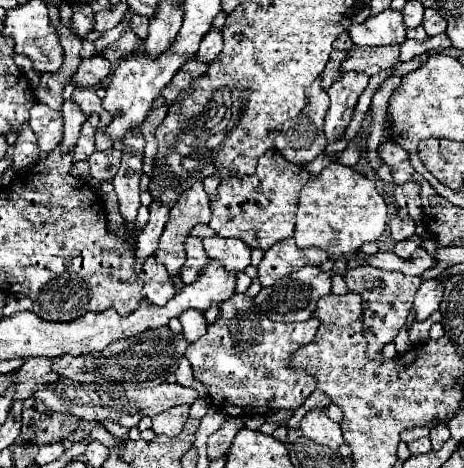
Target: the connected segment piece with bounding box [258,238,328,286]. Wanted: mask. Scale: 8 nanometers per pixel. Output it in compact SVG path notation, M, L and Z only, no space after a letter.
M286 238L264 252L258 264L258 280L262 286L272 286L276 280L296 272L306 264L320 266L328 260L328 254L320 248L298 248L294 238Z

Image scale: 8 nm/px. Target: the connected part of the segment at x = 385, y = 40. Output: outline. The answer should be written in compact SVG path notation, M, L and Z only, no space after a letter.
M384 10L376 16L370 16L362 24L354 24L350 28L350 38L356 46L376 48L376 46L392 46L406 42L406 26L402 12Z

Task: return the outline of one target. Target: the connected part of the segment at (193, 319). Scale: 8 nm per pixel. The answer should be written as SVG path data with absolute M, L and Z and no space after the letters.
M186 310L180 316L180 322L182 322L182 332L184 332L184 336L190 342L194 342L196 338L200 338L206 332L206 328L208 328L204 312L198 312L198 310Z

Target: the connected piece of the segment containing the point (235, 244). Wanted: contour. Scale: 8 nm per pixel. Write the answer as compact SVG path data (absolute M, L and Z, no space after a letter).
M204 238L204 248L210 258L220 260L226 270L242 272L250 264L250 246L238 238Z

